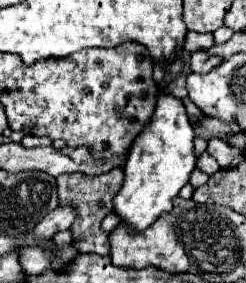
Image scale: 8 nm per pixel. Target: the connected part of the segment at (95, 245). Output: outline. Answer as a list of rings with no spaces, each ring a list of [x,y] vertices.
[[[111,169],[109,173],[97,175],[97,177],[85,177],[83,173],[63,173],[57,177],[59,187],[59,205],[73,205],[75,209],[75,221],[71,225],[73,233],[73,247],[81,253],[97,253],[97,255],[109,255],[109,241],[107,233],[101,231],[101,221],[107,213],[113,211],[113,197],[119,193],[123,185],[123,169]]]

